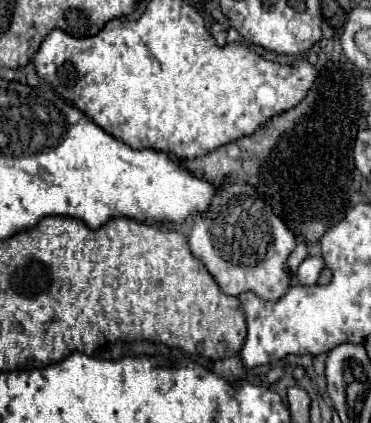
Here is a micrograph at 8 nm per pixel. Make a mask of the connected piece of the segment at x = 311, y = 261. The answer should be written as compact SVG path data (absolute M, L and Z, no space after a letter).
M313 256L313 258L305 258L299 268L295 272L297 280L303 284L303 286L313 286L317 283L317 278L319 278L319 272L323 270L325 262L321 256Z

